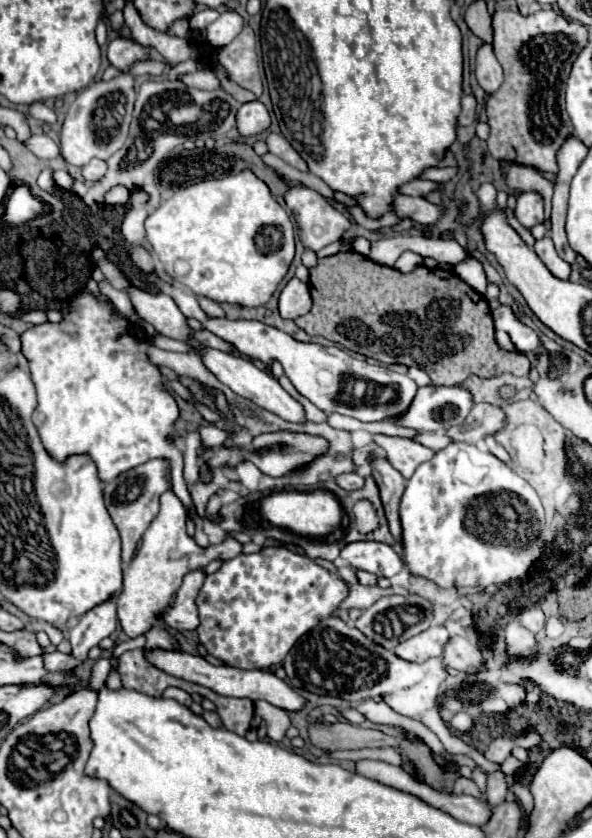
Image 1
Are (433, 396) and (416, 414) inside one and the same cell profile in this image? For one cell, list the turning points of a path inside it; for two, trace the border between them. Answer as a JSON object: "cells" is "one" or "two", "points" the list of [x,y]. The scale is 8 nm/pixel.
{"cells":"one","points":[[426,403]]}

